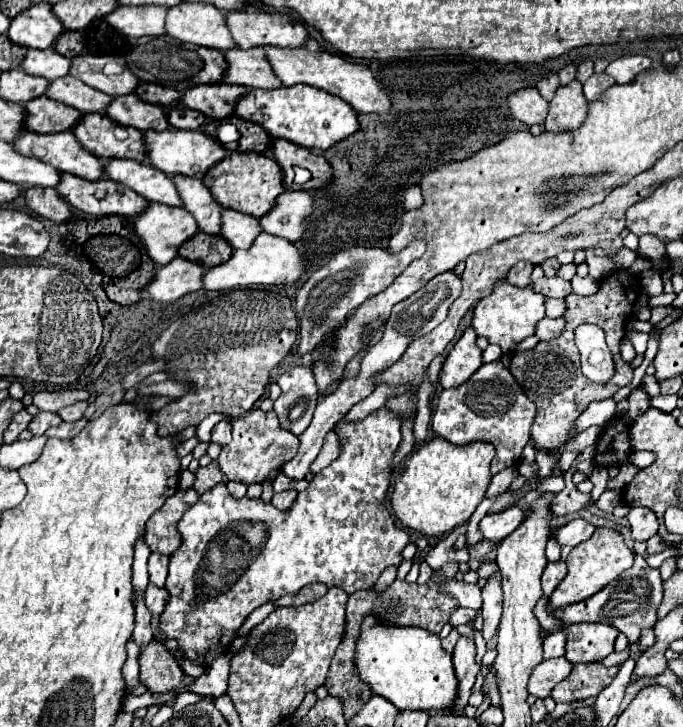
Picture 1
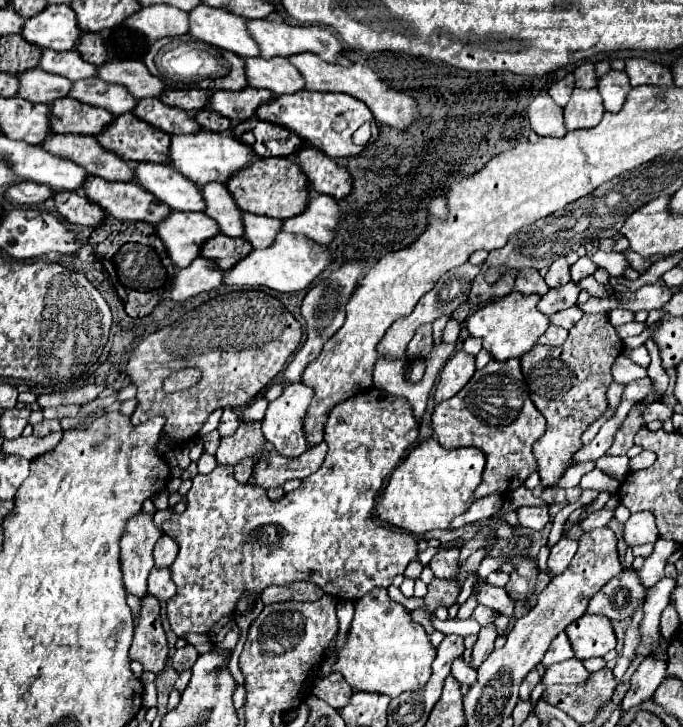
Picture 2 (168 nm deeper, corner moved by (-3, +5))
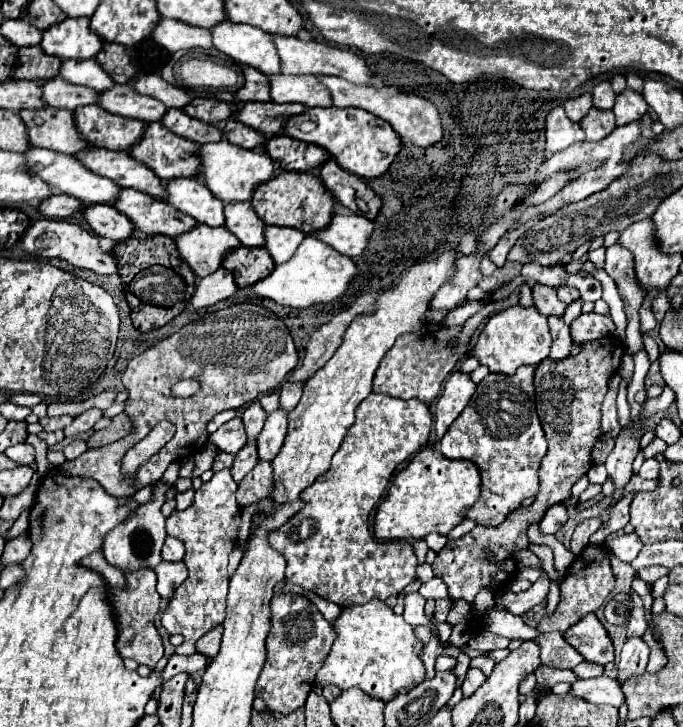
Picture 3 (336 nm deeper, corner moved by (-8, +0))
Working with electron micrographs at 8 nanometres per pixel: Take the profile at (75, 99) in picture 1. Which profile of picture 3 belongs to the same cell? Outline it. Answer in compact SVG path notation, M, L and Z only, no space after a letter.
M115 84L111 90L99 96L99 104L111 114L119 114L143 122L159 122L163 114L169 110L163 102L151 96L137 94L135 88L131 88L131 84Z

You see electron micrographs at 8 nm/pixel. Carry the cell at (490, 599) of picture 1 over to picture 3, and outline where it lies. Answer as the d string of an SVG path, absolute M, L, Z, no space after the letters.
M469 668L467 676L465 676L465 682L461 686L461 692L463 692L463 698L469 698L471 694L475 694L475 690L485 682L485 674L479 670L479 668Z

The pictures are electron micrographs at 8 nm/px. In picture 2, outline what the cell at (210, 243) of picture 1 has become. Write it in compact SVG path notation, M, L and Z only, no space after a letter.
M216 235L202 245L200 255L214 261L222 271L228 271L234 263L244 259L252 251L252 245L242 237L228 237Z

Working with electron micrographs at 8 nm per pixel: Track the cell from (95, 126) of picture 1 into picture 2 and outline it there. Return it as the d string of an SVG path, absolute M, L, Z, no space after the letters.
M132 113L114 117L114 123L96 139L104 149L126 161L168 163L170 135L136 119Z

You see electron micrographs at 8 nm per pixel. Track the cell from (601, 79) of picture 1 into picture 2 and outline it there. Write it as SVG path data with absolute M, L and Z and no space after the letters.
M610 69L606 75L598 77L598 87L596 87L604 99L606 111L620 111L624 105L624 99L630 91L628 75L624 71L614 71Z

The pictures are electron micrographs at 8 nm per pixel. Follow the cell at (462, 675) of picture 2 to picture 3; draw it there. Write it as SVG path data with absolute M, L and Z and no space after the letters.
M417 592L407 594L405 596L405 612L403 612L403 618L411 626L415 626L415 620L417 620L417 624L431 626L429 620L427 620L427 616L425 616L425 612L423 612L423 606L425 606L425 598L421 594L417 594Z

